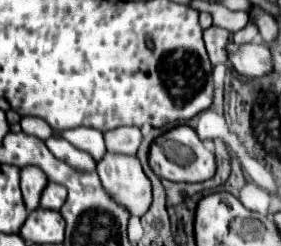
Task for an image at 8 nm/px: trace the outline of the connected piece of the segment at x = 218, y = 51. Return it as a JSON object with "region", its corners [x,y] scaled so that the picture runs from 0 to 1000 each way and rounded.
{"region":[[[747,110],[747,118],[726,126],[726,167],[733,167],[733,199],[740,199],[754,264],[804,264],[804,272],[819,272],[811,232],[797,215],[797,183],[819,167],[819,150],[826,150],[819,126],[783,118],[783,110]]]}

